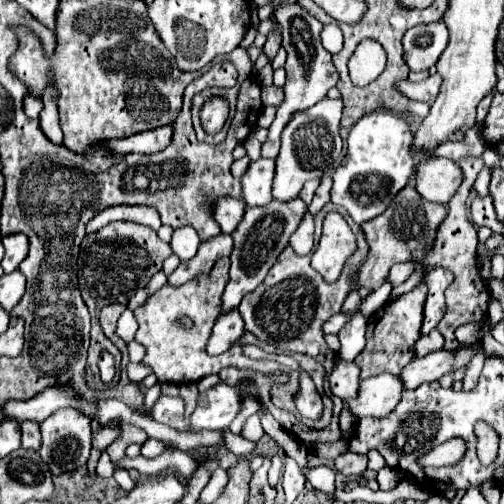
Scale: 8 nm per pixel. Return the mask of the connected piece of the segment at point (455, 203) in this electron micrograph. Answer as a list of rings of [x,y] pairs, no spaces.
[[[461,160],[459,162],[461,170],[463,170],[463,184],[459,186],[459,190],[455,192],[455,196],[451,198],[451,202],[447,204],[447,218],[443,220],[443,224],[437,230],[437,238],[433,244],[433,250],[427,254],[427,258],[423,260],[423,266],[435,268],[435,266],[443,266],[449,268],[455,274],[455,282],[445,290],[445,298],[447,298],[447,312],[443,316],[443,320],[439,322],[437,330],[443,334],[445,338],[445,350],[455,350],[457,346],[457,338],[455,338],[455,328],[463,322],[473,322],[473,320],[481,320],[487,314],[487,306],[489,306],[489,290],[487,284],[481,280],[477,266],[475,266],[475,248],[477,248],[477,230],[473,226],[473,222],[467,216],[467,196],[469,190],[479,174],[479,170],[483,168],[483,160]]]

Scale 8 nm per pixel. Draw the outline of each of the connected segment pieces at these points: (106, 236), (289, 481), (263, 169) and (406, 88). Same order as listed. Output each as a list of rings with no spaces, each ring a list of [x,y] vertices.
[[[113,222],[101,228],[95,234],[87,234],[85,240],[81,242],[81,252],[77,258],[77,278],[79,278],[79,290],[81,296],[91,312],[91,344],[89,347],[89,358],[87,358],[87,386],[91,390],[105,390],[107,386],[99,378],[99,352],[107,348],[117,364],[121,362],[121,352],[103,336],[102,328],[99,324],[99,312],[103,306],[111,302],[127,304],[129,298],[143,288],[155,272],[161,270],[163,260],[171,256],[171,248],[167,242],[161,242],[157,238],[157,232],[149,226],[135,224],[135,222]]]
[[[289,458],[289,466],[285,466],[283,472],[283,490],[287,494],[287,502],[293,502],[297,498],[297,494],[303,490],[303,484],[305,476],[301,474],[301,468],[293,458]]]
[[[259,158],[251,162],[249,170],[243,174],[243,200],[247,206],[265,206],[273,200],[273,168],[275,160]]]
[[[433,74],[423,82],[409,82],[409,80],[399,82],[399,88],[401,88],[401,92],[405,92],[407,98],[429,102],[429,104],[437,98],[439,86],[441,86],[441,76],[439,74]]]

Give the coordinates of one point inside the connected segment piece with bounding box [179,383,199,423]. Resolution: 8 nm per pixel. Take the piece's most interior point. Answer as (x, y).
(189, 393)

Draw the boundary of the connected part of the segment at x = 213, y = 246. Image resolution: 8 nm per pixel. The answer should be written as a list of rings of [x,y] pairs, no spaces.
[[[219,234],[207,242],[203,242],[197,250],[197,254],[189,262],[181,262],[177,270],[169,276],[169,284],[181,286],[189,278],[195,278],[197,274],[209,274],[215,260],[221,256],[229,256],[233,250],[233,238],[229,234]]]

